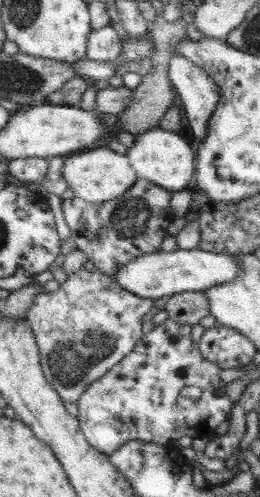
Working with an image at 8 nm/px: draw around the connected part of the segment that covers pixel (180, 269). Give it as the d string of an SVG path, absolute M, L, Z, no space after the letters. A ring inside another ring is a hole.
M177 249L171 253L161 252L139 255L123 265L112 279L120 289L136 297L158 300L182 292L203 292L217 285L232 283L240 271L234 255L215 254L202 249Z

